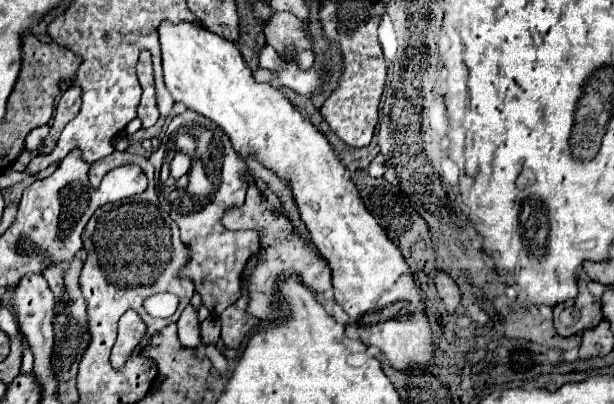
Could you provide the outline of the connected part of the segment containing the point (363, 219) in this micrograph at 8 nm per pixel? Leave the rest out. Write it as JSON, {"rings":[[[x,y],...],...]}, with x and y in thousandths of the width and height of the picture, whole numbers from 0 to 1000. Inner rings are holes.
{"rings":[[[267,52],[267,57],[261,57],[261,67],[257,67],[257,87],[261,87],[261,116],[264,116],[267,205],[270,205],[270,220],[280,230],[283,250],[296,250],[306,270],[313,270],[313,275],[319,275],[319,280],[326,280],[326,285],[345,295],[352,309],[358,309],[358,314],[365,319],[365,329],[375,339],[375,349],[378,349],[378,359],[381,359],[384,374],[391,374],[394,364],[407,364],[407,374],[417,384],[420,399],[427,399],[436,418],[443,418],[443,423],[453,428],[463,448],[469,448],[469,458],[472,458],[472,468],[476,468],[476,483],[479,483],[479,498],[482,498],[482,507],[485,507],[485,517],[489,517],[489,537],[492,537],[492,547],[498,552],[498,562],[502,562],[502,572],[505,572],[505,582],[508,582],[511,606],[518,611],[518,621],[524,626],[524,636],[534,646],[534,656],[537,656],[537,666],[541,666],[541,710],[544,710],[547,750],[550,750],[550,755],[560,765],[560,775],[567,780],[567,804],[573,804],[573,809],[583,814],[586,844],[590,844],[593,854],[599,854],[599,859],[616,859],[616,864],[629,879],[629,889],[638,899],[638,908],[648,913],[648,918],[664,918],[664,913],[671,913],[671,908],[697,908],[697,903],[704,903],[704,889],[707,889],[704,819],[700,819],[700,800],[697,800],[697,785],[694,785],[694,770],[691,770],[691,765],[694,765],[691,735],[687,735],[687,725],[684,725],[684,710],[678,705],[678,681],[674,681],[671,661],[664,656],[661,636],[655,631],[651,611],[629,582],[629,572],[622,567],[622,557],[619,557],[619,552],[609,542],[609,532],[596,517],[596,507],[593,507],[593,498],[590,498],[590,488],[586,488],[580,458],[577,458],[570,443],[564,443],[564,433],[560,433],[560,408],[547,394],[547,384],[544,384],[537,354],[531,349],[531,339],[528,339],[524,329],[518,329],[518,319],[515,319],[505,300],[495,300],[495,295],[489,290],[489,280],[485,280],[485,275],[472,260],[472,250],[456,230],[456,220],[443,215],[440,205],[420,205],[420,200],[414,200],[414,186],[410,186],[407,166],[401,161],[401,151],[394,146],[394,136],[391,136],[391,126],[384,121],[381,106],[371,106],[368,97],[355,92],[352,82],[342,82],[336,67],[329,67],[329,62],[322,62],[322,57],[287,57],[287,62],[283,62],[283,57]],[[648,745],[664,750],[664,755],[655,755],[655,765],[648,770],[648,780],[642,780],[638,790],[625,785],[622,770],[629,770],[638,750],[648,750]]]}

